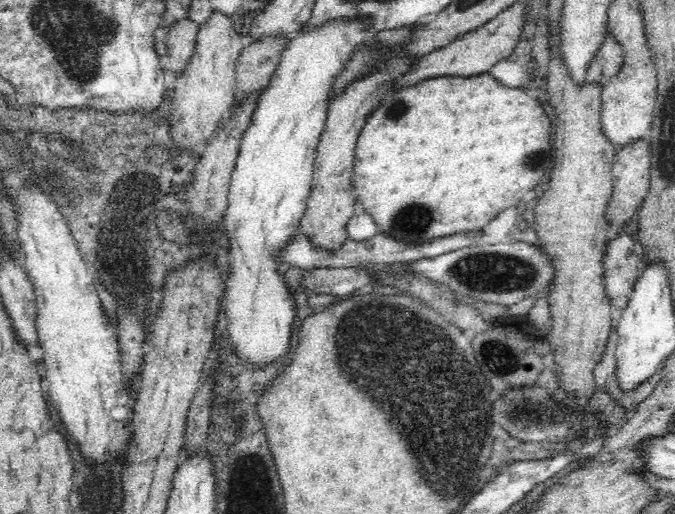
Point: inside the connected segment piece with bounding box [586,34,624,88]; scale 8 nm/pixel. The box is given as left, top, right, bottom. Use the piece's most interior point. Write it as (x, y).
(607, 63)

